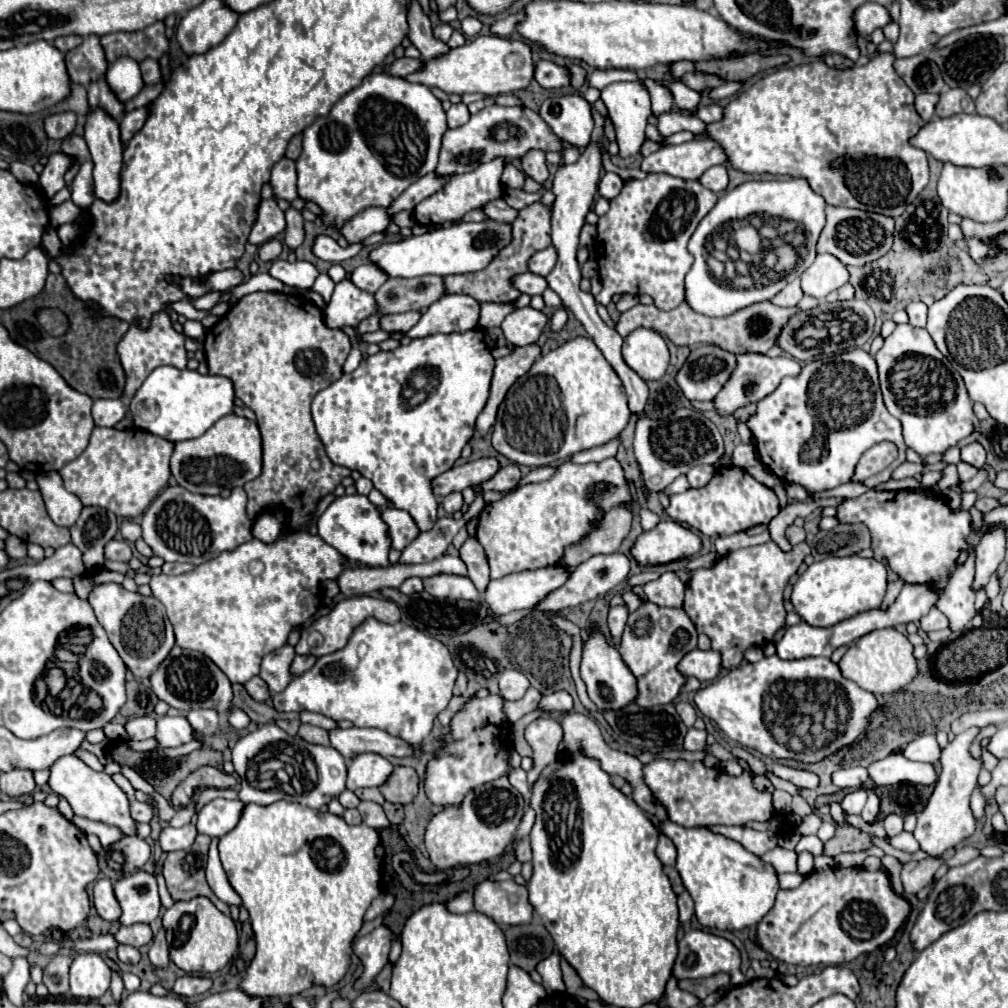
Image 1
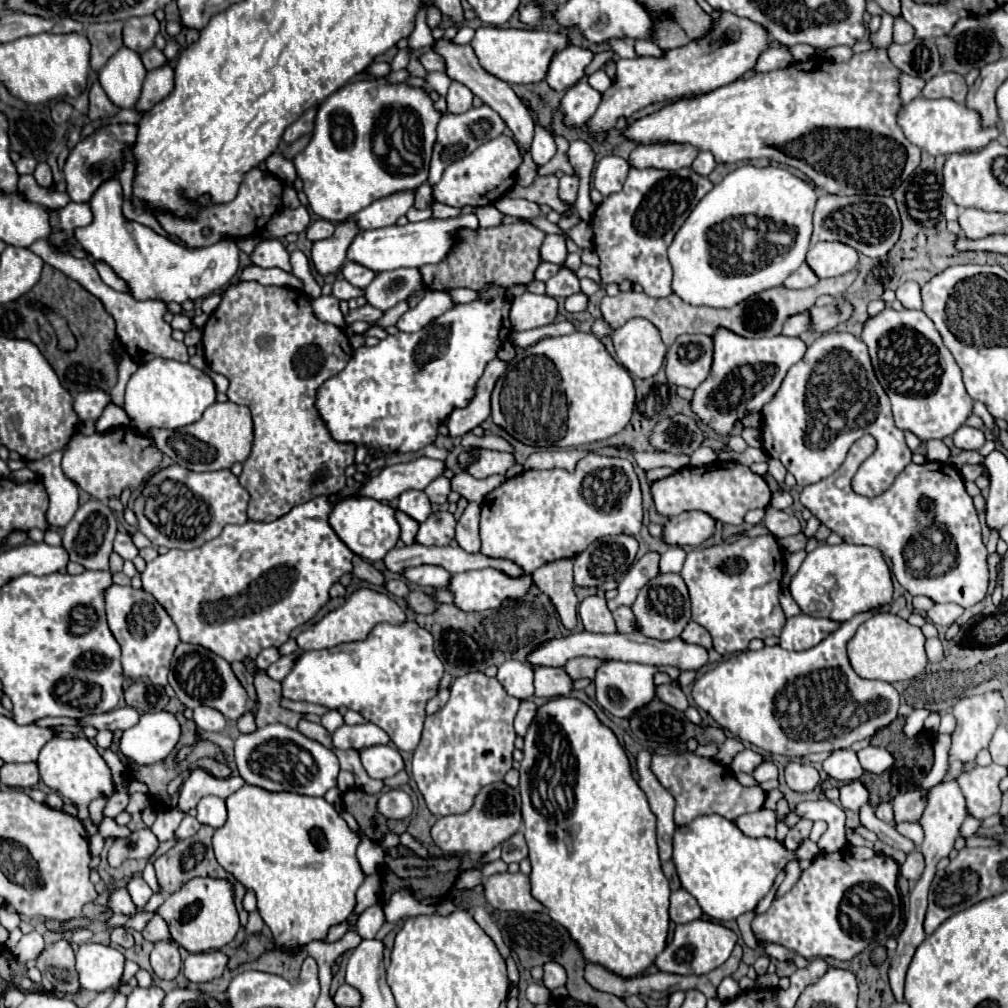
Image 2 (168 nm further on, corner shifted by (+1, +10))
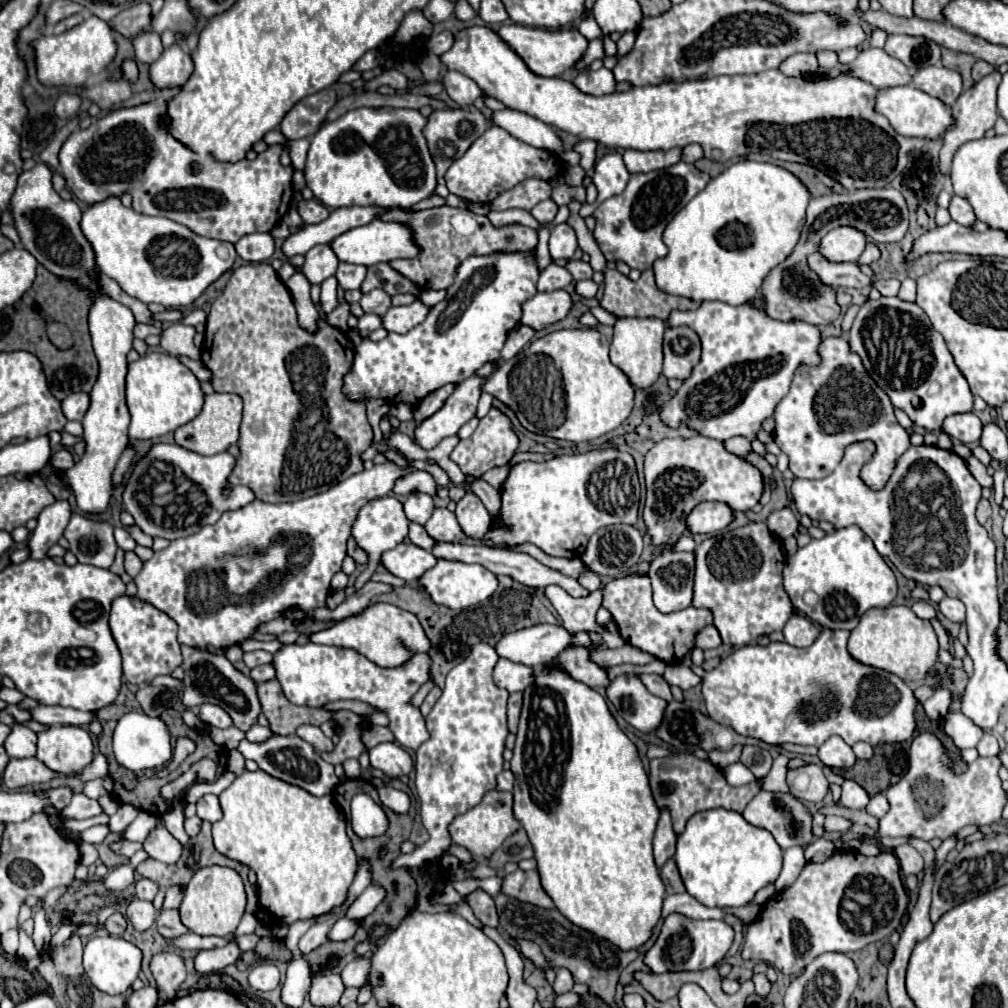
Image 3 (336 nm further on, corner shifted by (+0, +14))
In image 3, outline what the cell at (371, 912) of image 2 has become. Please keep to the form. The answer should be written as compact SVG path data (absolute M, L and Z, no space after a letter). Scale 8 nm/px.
M340 918L340 920L336 920L334 926L330 928L328 940L330 940L330 942L342 942L342 940L348 940L348 938L354 936L356 928L358 928L358 922L348 920L348 918Z

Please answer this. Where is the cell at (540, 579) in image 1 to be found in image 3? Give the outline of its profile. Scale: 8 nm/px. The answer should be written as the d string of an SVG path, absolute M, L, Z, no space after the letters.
M438 558L436 566L432 570L426 570L418 580L416 588L426 592L436 604L442 604L452 610L466 610L470 606L476 606L478 602L484 602L494 594L498 588L496 576L486 570L480 564L466 564L466 562L448 562L444 558Z

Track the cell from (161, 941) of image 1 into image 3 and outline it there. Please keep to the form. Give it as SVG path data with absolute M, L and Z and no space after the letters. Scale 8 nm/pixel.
M160 952L152 956L150 970L158 984L160 1000L172 1000L176 996L176 990L186 978L184 960L176 952Z

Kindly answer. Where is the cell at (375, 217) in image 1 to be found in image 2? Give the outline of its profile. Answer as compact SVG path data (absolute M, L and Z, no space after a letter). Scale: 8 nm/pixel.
M353 220L339 222L335 232L327 240L319 240L313 244L311 260L321 274L335 274L343 262L347 260L347 246L351 246L351 238L359 234L359 226Z

